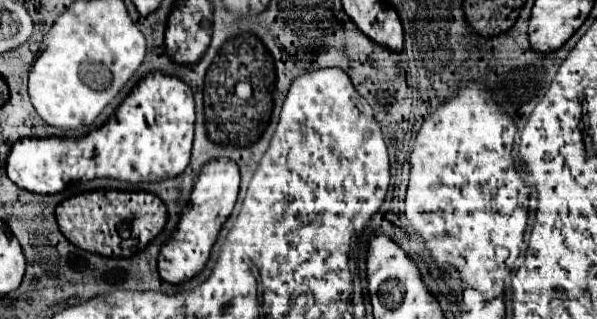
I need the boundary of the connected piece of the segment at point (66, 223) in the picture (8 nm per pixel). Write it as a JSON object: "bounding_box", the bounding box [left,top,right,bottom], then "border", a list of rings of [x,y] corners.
{"bounding_box":[56,189,166,257],"border":[[[98,189],[64,199],[56,207],[56,219],[62,235],[72,245],[108,257],[130,257],[142,251],[162,231],[166,223],[166,207],[156,195],[146,191],[126,193]]]}

